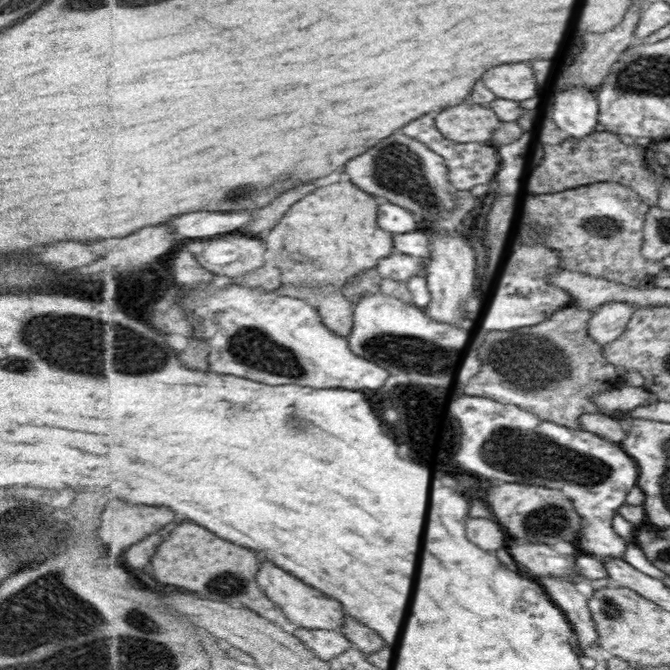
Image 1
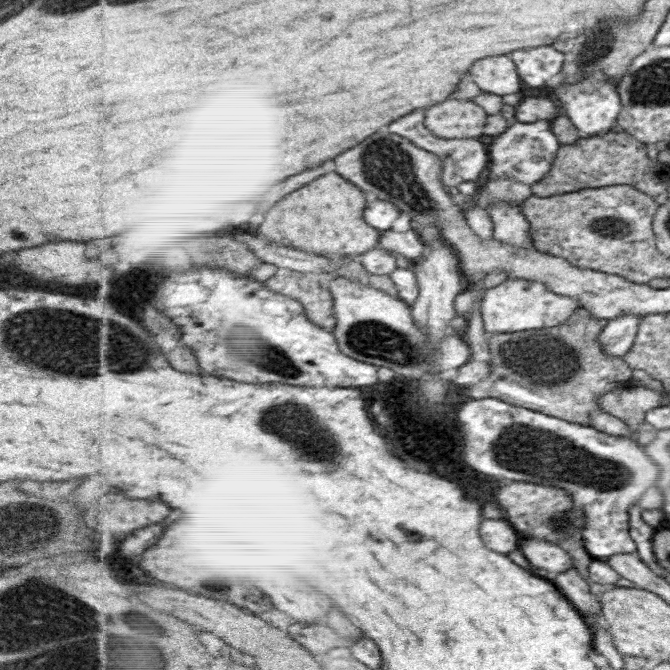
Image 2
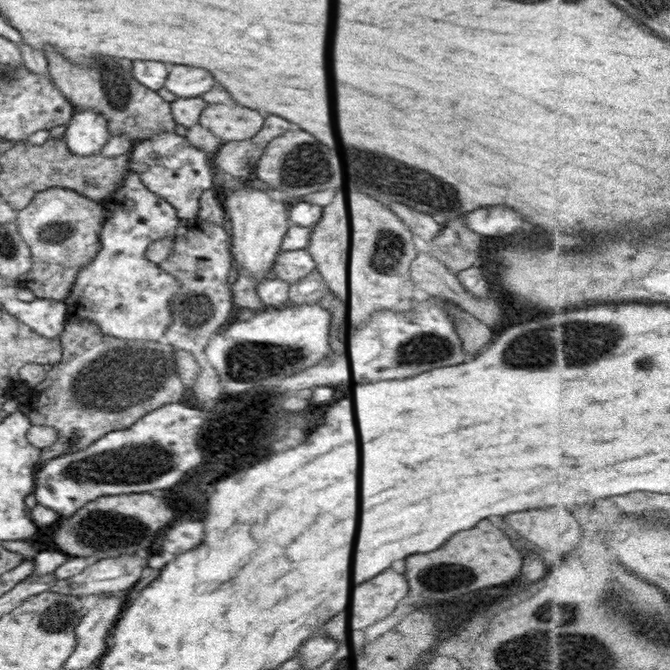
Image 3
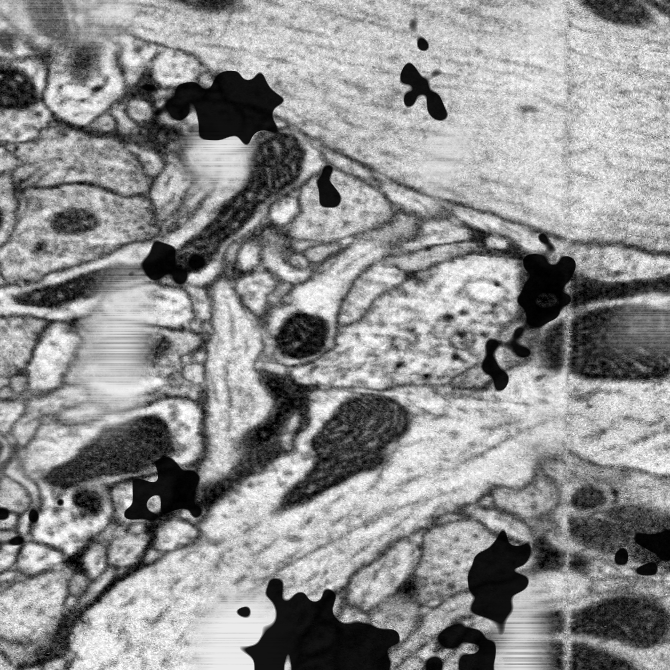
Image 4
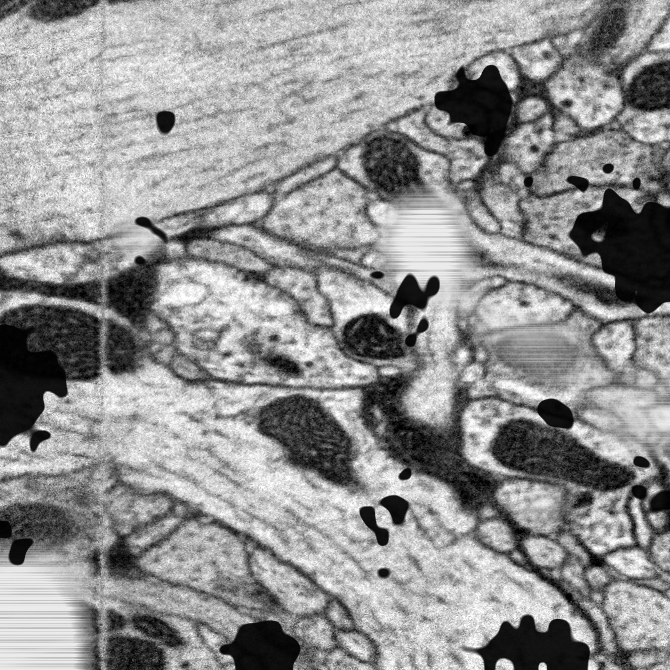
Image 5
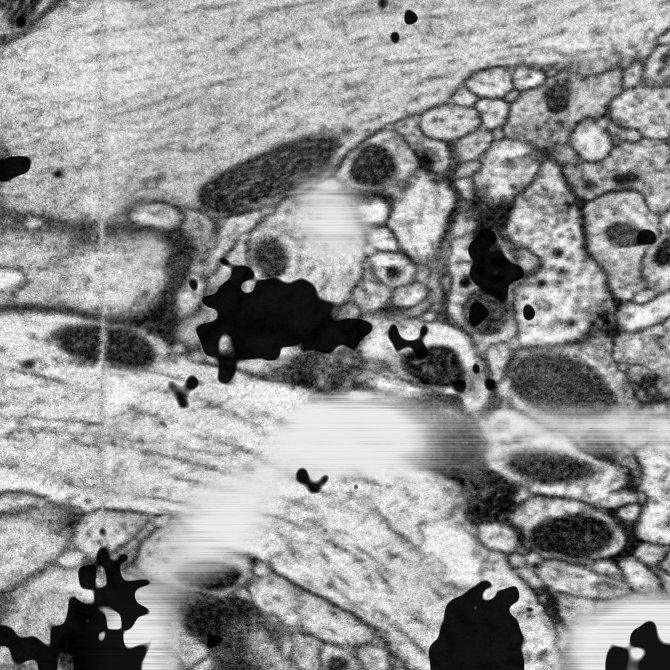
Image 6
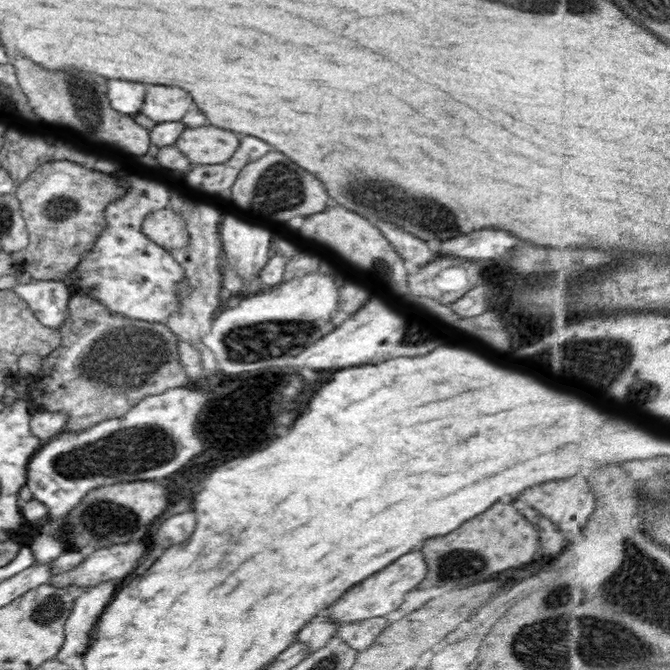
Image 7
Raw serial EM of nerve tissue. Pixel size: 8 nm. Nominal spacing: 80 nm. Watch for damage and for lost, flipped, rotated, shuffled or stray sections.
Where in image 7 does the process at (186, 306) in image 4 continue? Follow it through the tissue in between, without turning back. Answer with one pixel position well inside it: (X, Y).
(132, 279)

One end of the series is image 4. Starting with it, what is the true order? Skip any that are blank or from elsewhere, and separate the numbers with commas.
4, 5, 2, 1, 7, 3, 6

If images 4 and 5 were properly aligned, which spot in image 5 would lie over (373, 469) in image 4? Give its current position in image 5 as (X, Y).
(296, 469)

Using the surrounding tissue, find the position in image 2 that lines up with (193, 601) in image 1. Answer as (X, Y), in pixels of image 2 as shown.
(183, 599)

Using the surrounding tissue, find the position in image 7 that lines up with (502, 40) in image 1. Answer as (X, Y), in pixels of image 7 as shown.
(172, 58)

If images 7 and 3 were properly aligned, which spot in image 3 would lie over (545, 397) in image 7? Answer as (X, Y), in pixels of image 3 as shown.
(526, 425)

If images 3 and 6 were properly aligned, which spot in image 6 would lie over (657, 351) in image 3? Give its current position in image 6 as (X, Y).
(5, 351)

